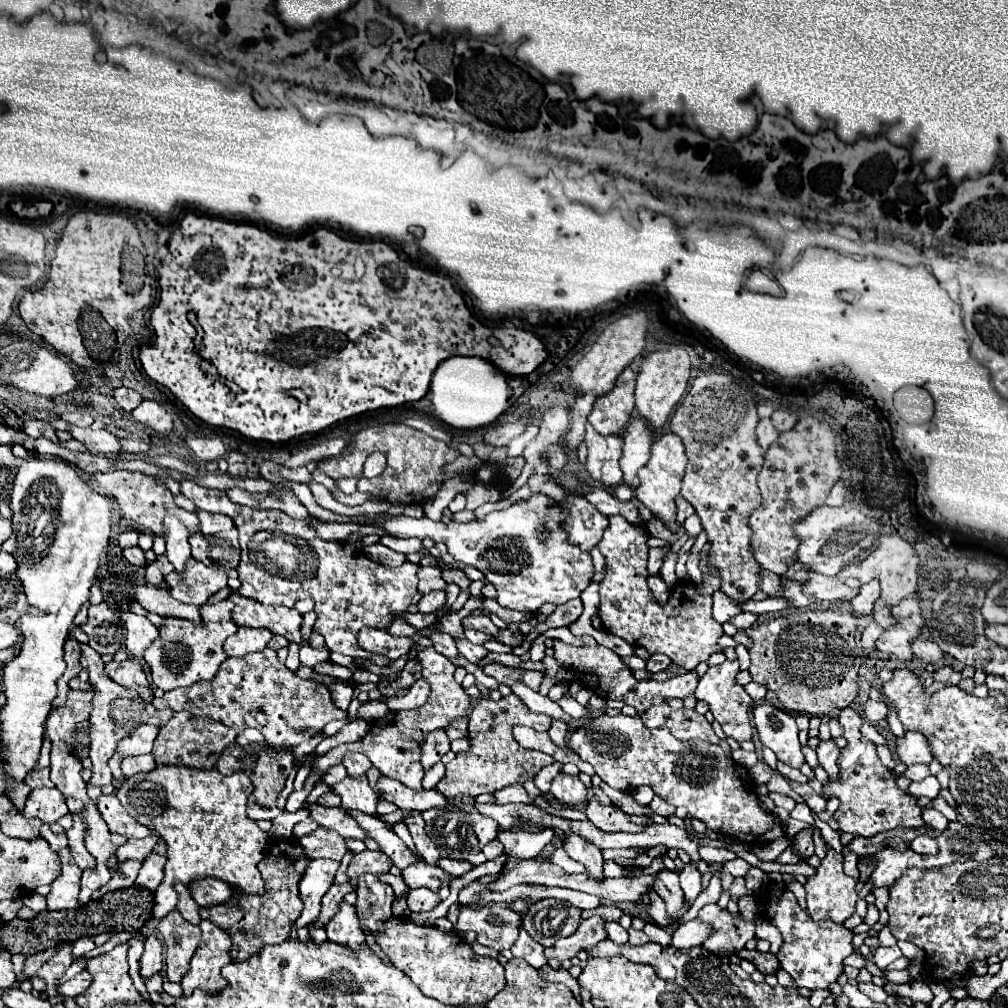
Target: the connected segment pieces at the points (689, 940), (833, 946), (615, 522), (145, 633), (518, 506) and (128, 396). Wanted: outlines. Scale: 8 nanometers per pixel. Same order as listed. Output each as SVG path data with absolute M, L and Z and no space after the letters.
M694 918L690 922L682 922L674 932L672 932L672 946L676 948L694 948L702 946L704 940L712 934L712 926L702 922L700 918Z
M784 890L782 896L764 896L768 902L766 918L782 932L784 944L776 954L780 968L786 970L798 988L818 990L828 988L842 974L842 960L852 954L852 932L842 924L830 920L812 920L806 910L798 906L796 896L790 890Z
M612 516L610 526L604 532L598 548L606 556L608 574L600 582L600 608L598 616L606 632L620 636L632 646L642 646L650 654L666 654L672 664L682 670L694 670L700 662L706 662L714 652L722 652L718 638L724 634L722 626L712 618L712 594L720 590L718 572L708 566L706 556L710 544L700 550L700 570L702 582L682 580L670 590L668 602L662 606L652 596L646 580L648 562L648 532L630 524L622 516Z
M120 612L120 618L126 628L126 650L136 660L142 660L144 650L158 638L158 628L146 616L138 616L132 612Z
M536 494L536 496L530 496L530 500L518 500L506 510L490 512L482 520L474 520L468 524L458 524L454 520L450 520L450 524L444 524L444 522L432 522L426 516L410 518L402 514L402 516L392 516L390 520L386 520L382 528L398 538L418 536L420 540L424 540L428 536L434 542L444 542L456 562L478 568L486 576L486 580L498 588L498 604L502 608L520 610L520 612L536 612L546 602L560 606L572 598L578 598L580 592L592 582L592 576L594 576L590 554L582 552L578 546L568 542L568 534L562 528L566 518L568 518L568 510L560 508L552 498L544 494L540 496Z
M124 386L114 390L114 398L116 398L116 402L120 404L120 408L126 410L126 412L132 412L132 410L142 402L142 396L140 396L136 390L124 388Z

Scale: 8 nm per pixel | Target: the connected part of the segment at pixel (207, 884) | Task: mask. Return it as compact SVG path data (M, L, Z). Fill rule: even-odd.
M198 878L198 880L188 882L186 886L198 906L222 904L232 896L230 886L218 878Z

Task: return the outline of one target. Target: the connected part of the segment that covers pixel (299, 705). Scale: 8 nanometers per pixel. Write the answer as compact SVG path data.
M264 648L242 658L228 658L222 662L220 672L212 682L196 682L190 688L164 692L164 696L154 698L152 704L156 710L188 710L194 716L208 716L234 728L236 732L256 728L262 732L266 742L270 742L270 746L286 748L294 748L314 734L320 734L328 722L338 718L344 720L348 716L334 706L324 684L316 680L302 680L294 672L286 670L272 648Z

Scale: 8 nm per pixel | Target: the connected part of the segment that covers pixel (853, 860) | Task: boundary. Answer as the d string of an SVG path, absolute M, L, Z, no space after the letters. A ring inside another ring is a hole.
M844 846L842 854L844 856L845 873L857 880L860 876L857 869L858 856L853 853L847 846Z

